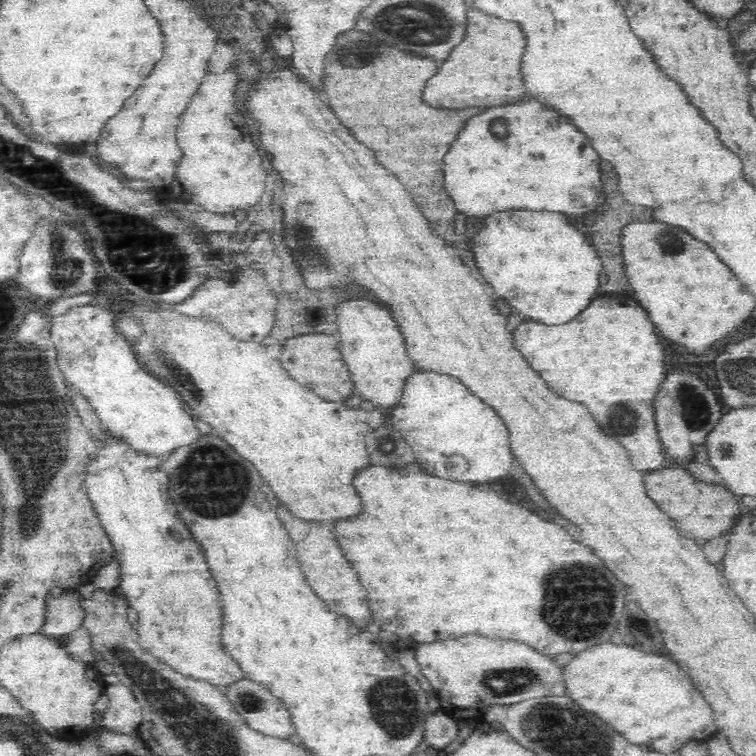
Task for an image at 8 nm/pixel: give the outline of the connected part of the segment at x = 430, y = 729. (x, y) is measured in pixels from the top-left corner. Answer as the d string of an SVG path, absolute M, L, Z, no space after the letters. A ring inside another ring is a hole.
M442 710L436 711L426 720L424 744L444 748L458 738L458 732L460 725L452 715L445 714Z

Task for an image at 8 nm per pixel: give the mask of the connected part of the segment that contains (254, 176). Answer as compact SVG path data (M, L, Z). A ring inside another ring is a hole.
M232 72L226 74L208 74L200 86L200 90L192 96L190 106L180 118L178 128L178 144L184 152L182 164L178 168L176 180L182 190L190 196L192 204L200 204L204 210L216 214L233 214L236 210L248 210L260 202L265 189L266 172L262 170L262 158L256 146L250 140L250 134L236 134L236 130L246 130L246 122L234 106L234 82L236 76Z

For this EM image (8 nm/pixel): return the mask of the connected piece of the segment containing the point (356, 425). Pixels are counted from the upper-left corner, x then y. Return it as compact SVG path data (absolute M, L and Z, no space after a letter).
M130 304L126 308L124 315L136 318L144 328L144 336L138 344L134 344L138 360L148 366L148 372L164 376L164 380L180 392L182 400L188 402L192 416L208 422L224 442L228 442L244 460L252 462L280 504L286 505L294 516L302 520L324 524L336 524L338 520L354 518L364 512L362 497L353 484L356 474L371 465L365 438L370 431L385 424L379 409L370 412L356 410L316 396L309 388L294 382L278 360L270 360L266 356L264 343L232 340L232 335L215 322L200 324L192 318L188 320L184 314L170 312L162 305L144 309Z

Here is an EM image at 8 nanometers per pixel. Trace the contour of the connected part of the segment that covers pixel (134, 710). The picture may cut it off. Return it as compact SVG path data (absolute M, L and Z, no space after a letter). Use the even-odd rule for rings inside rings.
M114 673L102 675L101 681L104 692L108 695L109 704L97 730L138 735L137 728L141 723L143 712L132 689L122 684Z

